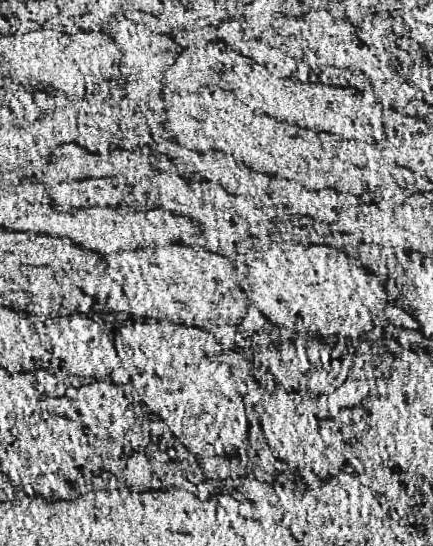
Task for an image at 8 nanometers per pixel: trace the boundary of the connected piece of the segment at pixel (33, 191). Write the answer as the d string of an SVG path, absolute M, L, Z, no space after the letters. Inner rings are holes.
M22 181L20 185L16 185L16 195L32 205L52 205L54 199L50 195L50 191L42 185L42 183L34 183L34 181Z

